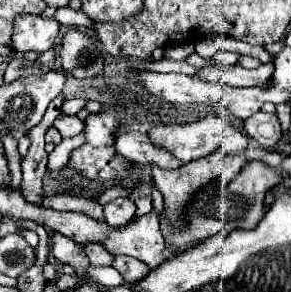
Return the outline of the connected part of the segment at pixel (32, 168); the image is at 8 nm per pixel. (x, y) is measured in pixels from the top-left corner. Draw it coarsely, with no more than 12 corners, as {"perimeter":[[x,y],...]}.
{"perimeter":[[62,96],[54,98],[22,160],[20,192],[42,206],[48,154],[44,134],[60,116]]}

